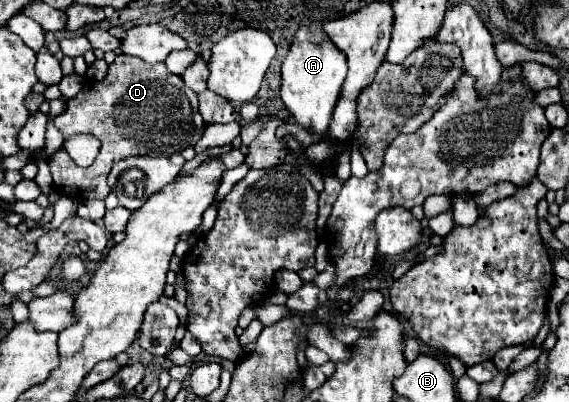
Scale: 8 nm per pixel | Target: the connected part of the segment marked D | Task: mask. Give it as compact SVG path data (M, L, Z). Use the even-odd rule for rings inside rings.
M121 54L115 64L109 66L109 72L103 80L87 78L83 82L83 88L79 90L79 94L67 100L65 112L55 118L55 126L59 128L59 132L65 138L75 136L75 134L91 134L91 136L103 140L101 152L99 152L97 160L93 162L93 166L89 166L89 168L77 166L73 162L73 158L69 158L69 154L65 154L63 150L59 150L53 156L53 160L49 162L55 188L63 196L71 196L81 202L85 202L89 198L105 200L109 196L111 190L107 186L107 174L109 174L115 160L121 160L127 156L147 156L147 154L149 156L169 156L169 154L175 154L187 146L195 146L205 130L205 122L197 110L197 94L185 86L181 76L169 72L165 68L165 64L145 64L143 60L133 58L133 56L125 56L125 54Z

